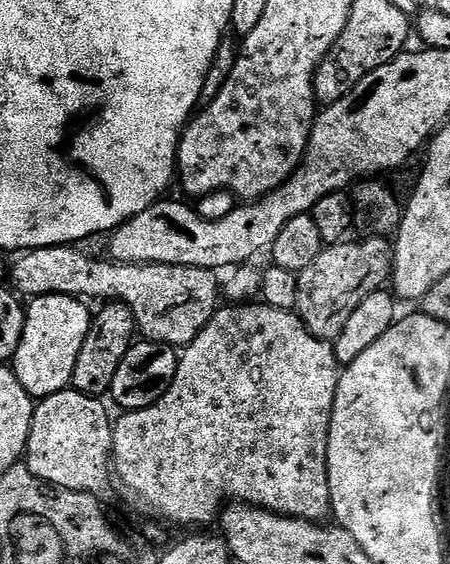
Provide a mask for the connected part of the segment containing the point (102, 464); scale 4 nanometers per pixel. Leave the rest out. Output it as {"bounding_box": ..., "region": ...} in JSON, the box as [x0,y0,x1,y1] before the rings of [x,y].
{"bounding_box":[25,389,113,496],"region":[[[74,389],[59,391],[47,399],[38,400],[25,452],[25,464],[28,469],[54,486],[61,486],[70,491],[88,491],[90,495],[102,496],[103,490],[113,483],[111,462],[113,415],[107,412],[108,404],[103,402],[102,398],[83,395]]]}

